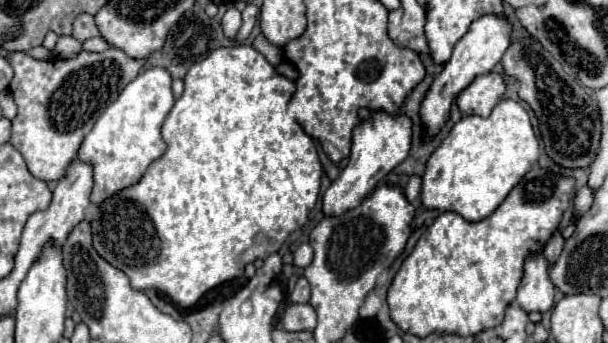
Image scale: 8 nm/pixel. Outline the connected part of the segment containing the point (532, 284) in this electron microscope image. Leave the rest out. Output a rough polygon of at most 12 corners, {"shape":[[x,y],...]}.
{"shape":[[542,254],[526,260],[516,302],[522,310],[548,312],[554,284]]}

